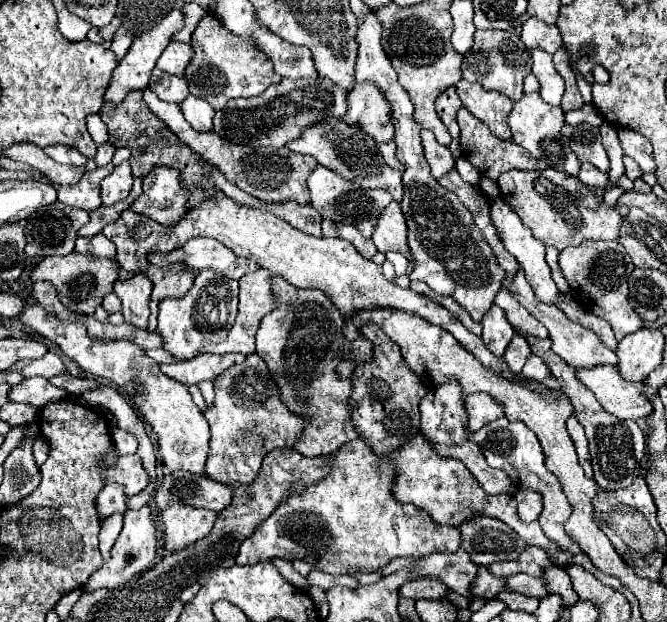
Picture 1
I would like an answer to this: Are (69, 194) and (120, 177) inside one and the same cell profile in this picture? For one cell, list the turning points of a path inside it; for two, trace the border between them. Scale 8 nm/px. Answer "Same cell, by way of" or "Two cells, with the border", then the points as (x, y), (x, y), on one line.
Two cells, with the border (102, 205), (101, 182), (102, 179), (104, 179), (104, 177), (107, 177), (108, 175), (110, 175), (110, 173), (112, 173), (115, 166)

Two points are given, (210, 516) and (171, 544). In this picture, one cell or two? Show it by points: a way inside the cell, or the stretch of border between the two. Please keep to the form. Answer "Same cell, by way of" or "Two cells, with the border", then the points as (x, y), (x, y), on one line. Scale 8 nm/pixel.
Same cell, by way of (203, 526), (180, 529)

